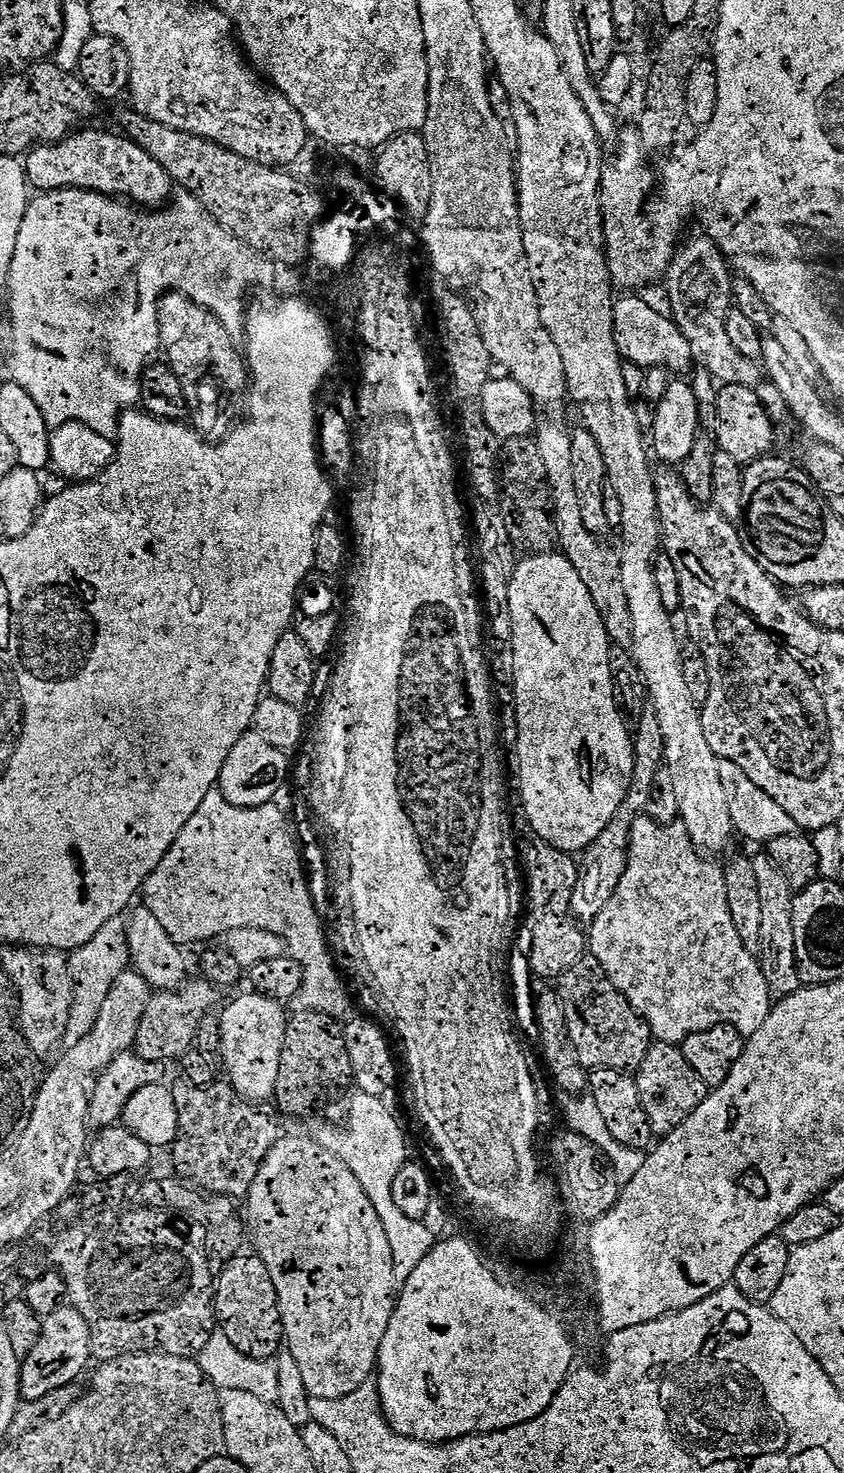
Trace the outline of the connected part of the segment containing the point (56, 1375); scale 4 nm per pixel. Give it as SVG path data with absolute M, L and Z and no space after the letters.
M71 1306L54 1310L54 1314L43 1317L38 1342L34 1350L23 1357L21 1401L45 1397L50 1390L57 1390L68 1383L79 1381L88 1368L88 1359L93 1359L93 1356L92 1331L86 1318L82 1318L82 1314L78 1314L78 1310Z

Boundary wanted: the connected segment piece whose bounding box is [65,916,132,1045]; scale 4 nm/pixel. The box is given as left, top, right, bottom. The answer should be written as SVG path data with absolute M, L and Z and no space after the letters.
M124 916L114 918L86 942L86 946L77 948L71 953L69 968L74 985L74 999L70 1012L70 1023L67 1027L65 1041L69 1045L76 1044L97 1024L98 1015L102 1011L110 989L121 974L129 971L132 955L128 949L128 926Z

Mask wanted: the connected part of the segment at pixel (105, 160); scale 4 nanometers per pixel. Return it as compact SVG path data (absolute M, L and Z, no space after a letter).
M96 128L80 131L73 131L56 144L42 144L32 149L32 165L29 163L26 171L33 189L53 192L59 188L84 188L88 192L101 192L104 196L127 198L145 210L156 210L169 203L174 192L173 180L142 146L123 134L115 136Z

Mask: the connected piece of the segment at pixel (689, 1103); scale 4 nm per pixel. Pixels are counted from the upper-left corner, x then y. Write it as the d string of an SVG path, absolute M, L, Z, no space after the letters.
M653 1043L646 1058L642 1058L639 1068L635 1069L634 1079L638 1086L642 1110L646 1110L652 1135L656 1138L670 1135L691 1112L702 1106L710 1091L708 1084L698 1078L694 1066L686 1062L683 1047L674 1044Z

